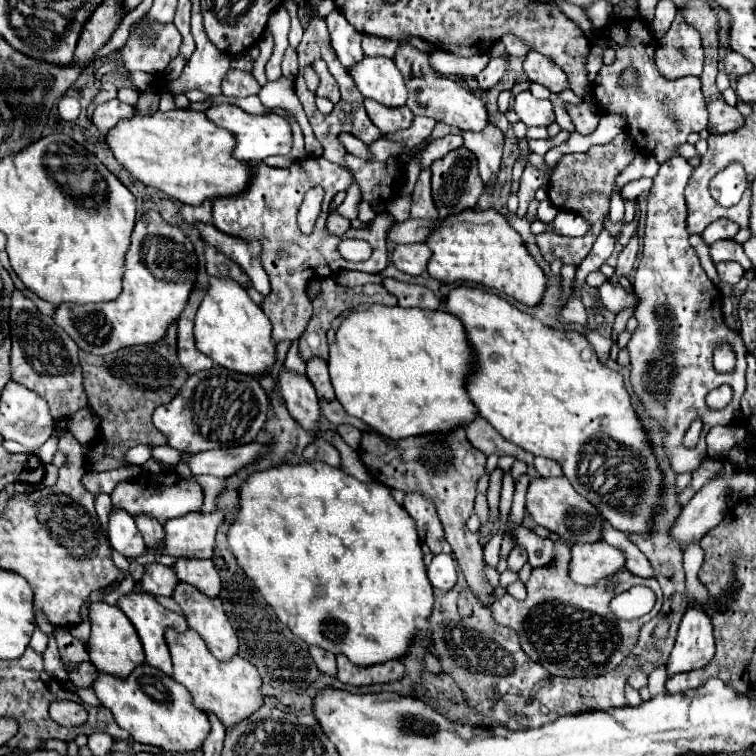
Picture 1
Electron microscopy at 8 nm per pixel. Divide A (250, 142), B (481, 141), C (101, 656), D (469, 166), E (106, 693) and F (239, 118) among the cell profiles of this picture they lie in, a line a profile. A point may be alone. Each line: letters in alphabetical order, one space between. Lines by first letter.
A F
B
C
D
E

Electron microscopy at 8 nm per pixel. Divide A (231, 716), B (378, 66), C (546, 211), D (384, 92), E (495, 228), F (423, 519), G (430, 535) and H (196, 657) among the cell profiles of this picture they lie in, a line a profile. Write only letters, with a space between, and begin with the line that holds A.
A H
B D
C
E
F G

